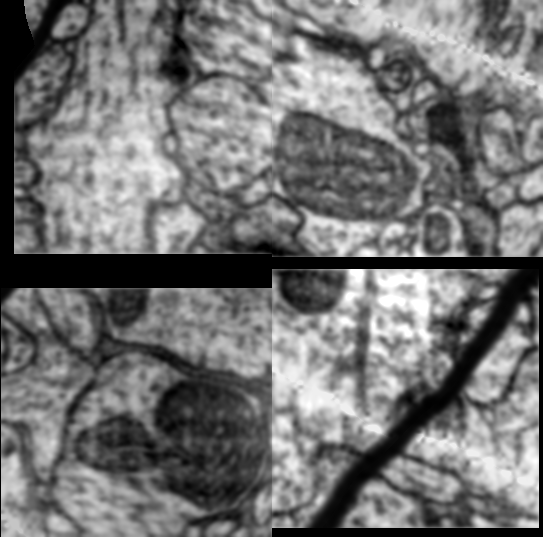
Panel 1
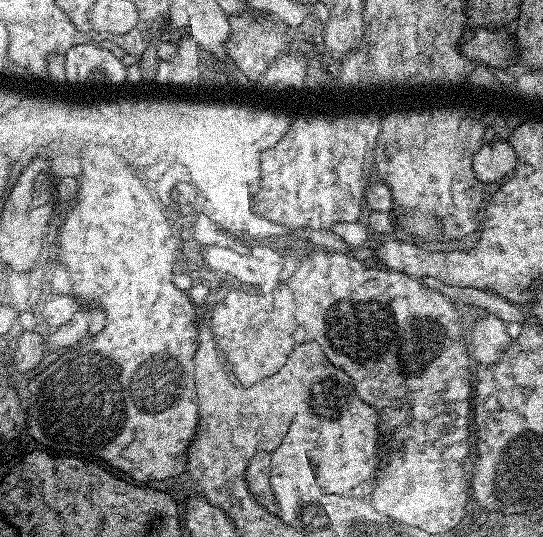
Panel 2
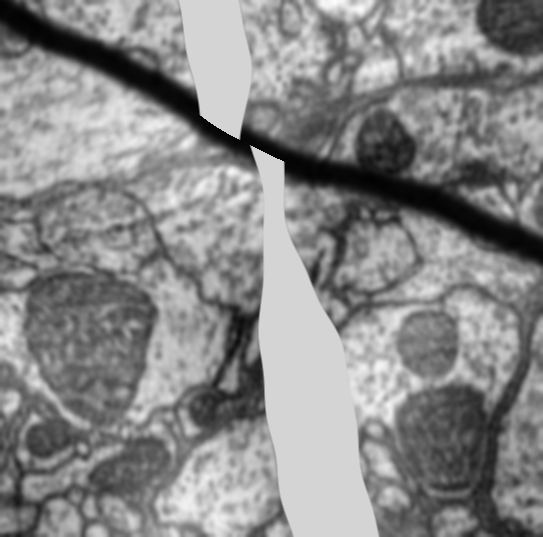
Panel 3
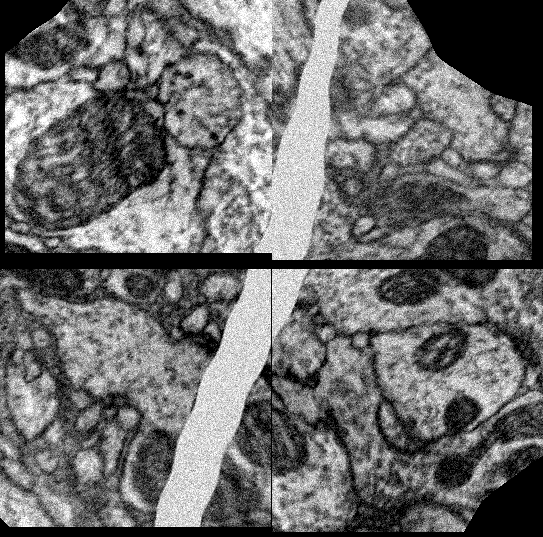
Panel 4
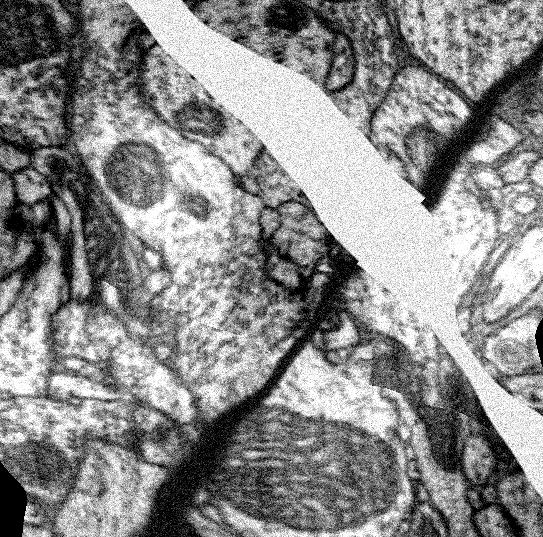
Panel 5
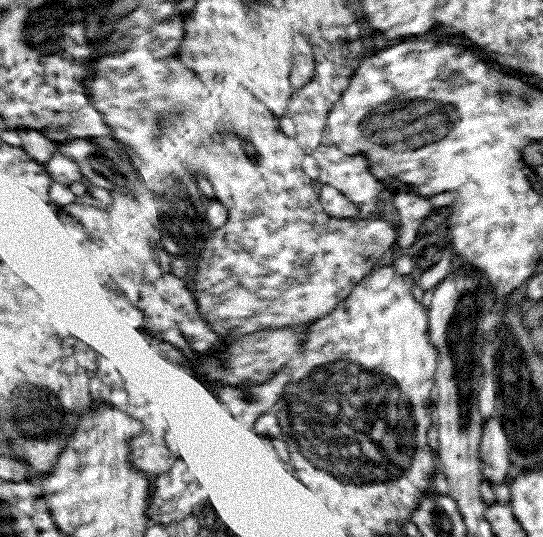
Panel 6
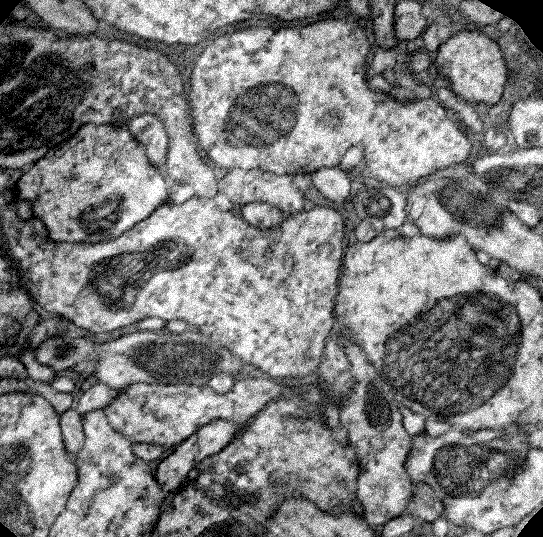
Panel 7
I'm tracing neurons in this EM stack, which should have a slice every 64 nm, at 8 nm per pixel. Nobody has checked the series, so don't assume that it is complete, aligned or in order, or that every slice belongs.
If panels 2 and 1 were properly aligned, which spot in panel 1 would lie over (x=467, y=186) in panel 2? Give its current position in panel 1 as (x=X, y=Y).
(x=93, y=1)

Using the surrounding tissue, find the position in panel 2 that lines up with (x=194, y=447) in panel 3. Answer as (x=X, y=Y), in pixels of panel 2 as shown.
(x=149, y=197)

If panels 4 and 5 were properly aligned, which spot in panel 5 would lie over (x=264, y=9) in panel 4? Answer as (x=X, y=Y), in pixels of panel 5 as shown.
(x=126, y=493)

